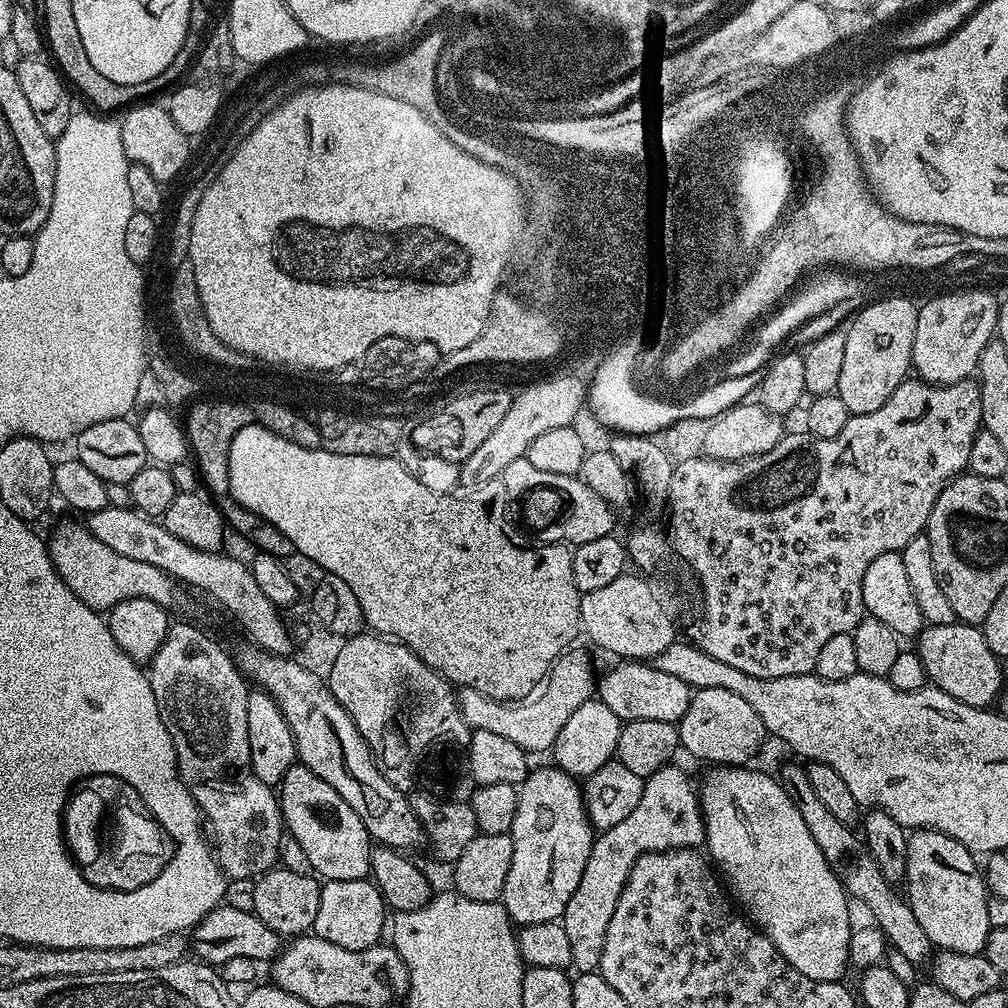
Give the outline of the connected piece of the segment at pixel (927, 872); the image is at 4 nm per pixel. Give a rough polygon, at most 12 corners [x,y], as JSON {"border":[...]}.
{"border":[[933,828],[906,846],[906,902],[937,949],[983,953],[977,857]]}

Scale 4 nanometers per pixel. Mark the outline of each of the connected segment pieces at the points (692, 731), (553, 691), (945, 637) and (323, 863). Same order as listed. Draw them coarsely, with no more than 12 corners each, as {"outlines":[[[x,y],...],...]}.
{"outlines":[[[702,688],[680,748],[712,766],[760,752],[762,718],[738,694]],[[565,651],[521,700],[460,688],[473,730],[551,753],[598,692],[584,652]],[[930,624],[915,644],[929,681],[975,708],[997,703],[1002,660],[983,631]],[[297,762],[278,799],[317,877],[363,880],[373,841],[334,786]]]}

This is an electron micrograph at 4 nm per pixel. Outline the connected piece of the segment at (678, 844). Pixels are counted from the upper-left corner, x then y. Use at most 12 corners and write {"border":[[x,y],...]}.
{"border":[[676,768],[593,839],[562,923],[572,968],[595,972],[643,852],[704,844],[697,785]]}

